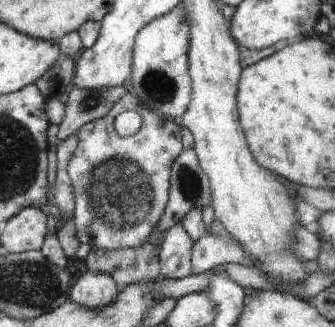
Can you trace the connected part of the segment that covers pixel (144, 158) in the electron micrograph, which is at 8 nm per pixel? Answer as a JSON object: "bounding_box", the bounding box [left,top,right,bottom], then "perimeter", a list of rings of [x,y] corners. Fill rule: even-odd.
{"bounding_box":[67,92,184,251],"perimeter":[[[127,92],[116,101],[104,117],[86,123],[76,133],[78,144],[69,160],[67,173],[74,187],[75,233],[79,244],[88,244],[104,251],[116,249],[136,249],[148,241],[154,227],[164,215],[170,202],[170,167],[174,159],[184,151],[180,127],[173,120],[158,115],[152,109],[146,109],[134,95]],[[124,111],[136,111],[143,117],[143,125],[138,133],[129,137],[120,137],[114,130],[114,119]]]}

